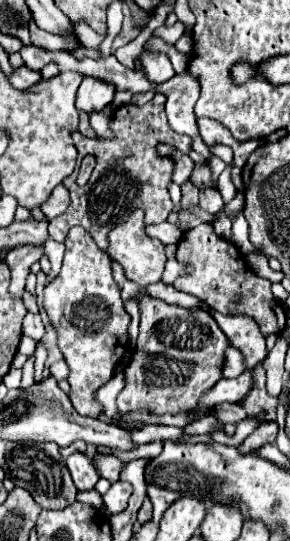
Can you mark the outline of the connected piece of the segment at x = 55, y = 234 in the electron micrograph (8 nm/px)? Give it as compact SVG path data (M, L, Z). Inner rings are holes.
M156 92L156 96L144 104L134 106L126 104L114 110L110 130L114 132L114 138L86 138L80 132L72 134L72 140L78 148L78 158L82 160L86 154L92 154L96 158L96 166L92 170L90 180L80 188L76 184L76 174L72 172L68 178L64 178L64 186L70 192L70 206L68 210L50 220L48 234L56 242L64 242L66 234L74 226L82 226L94 242L106 250L108 248L108 232L118 224L124 222L126 216L132 214L132 210L142 208L146 212L146 224L158 224L168 218L168 214L174 210L174 204L168 196L168 184L172 182L172 160L156 156L156 144L166 142L172 146L178 146L182 152L190 152L192 140L188 136L176 134L170 130L166 112L164 112L166 96Z

